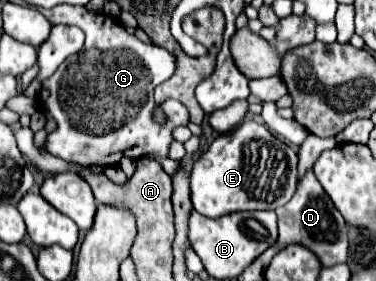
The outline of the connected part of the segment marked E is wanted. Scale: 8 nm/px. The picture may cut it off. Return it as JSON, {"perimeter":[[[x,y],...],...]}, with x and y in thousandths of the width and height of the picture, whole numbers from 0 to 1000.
{"perimeter":[[[652,431],[614,473],[582,480],[513,580],[503,623],[508,722],[545,772],[753,737],[790,680],[790,573],[790,544],[763,509],[726,488],[705,445]]]}

